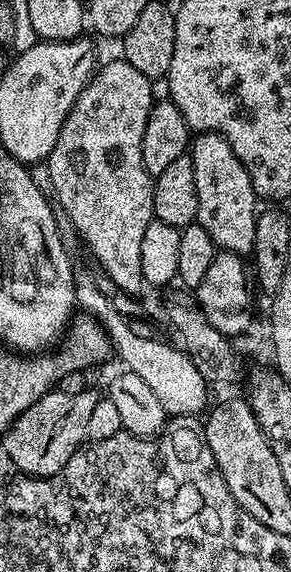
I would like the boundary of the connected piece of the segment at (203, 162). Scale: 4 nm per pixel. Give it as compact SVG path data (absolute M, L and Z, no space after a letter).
M198 133L191 138L190 156L194 163L194 187L198 187L198 211L195 224L206 227L217 250L226 253L251 254L258 198L246 167L234 155L230 143L217 133Z

